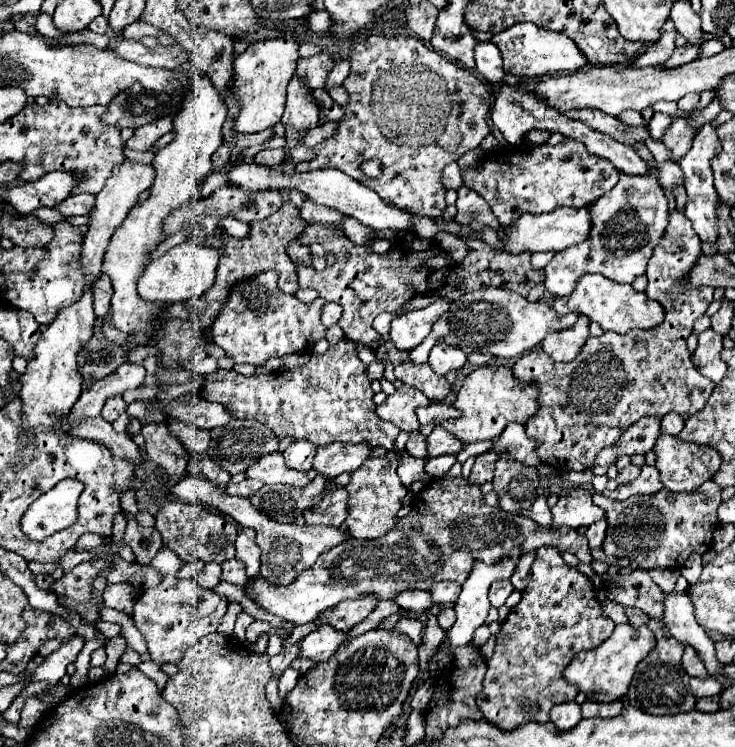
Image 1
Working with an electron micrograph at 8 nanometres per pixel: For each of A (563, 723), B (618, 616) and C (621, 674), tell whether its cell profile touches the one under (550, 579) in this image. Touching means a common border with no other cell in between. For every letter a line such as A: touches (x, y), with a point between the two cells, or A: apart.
A: touches (558, 704)
B: touches (608, 616)
C: touches (577, 654)

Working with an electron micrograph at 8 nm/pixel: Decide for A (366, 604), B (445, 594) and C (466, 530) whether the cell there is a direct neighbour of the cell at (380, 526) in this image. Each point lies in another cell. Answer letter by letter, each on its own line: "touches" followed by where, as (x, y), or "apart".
A: apart
B: apart
C: touches (375, 538)

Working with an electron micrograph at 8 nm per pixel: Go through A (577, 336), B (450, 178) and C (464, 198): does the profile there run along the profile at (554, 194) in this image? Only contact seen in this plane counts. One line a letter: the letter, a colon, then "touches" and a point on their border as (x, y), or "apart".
A: apart
B: touches (462, 177)
C: touches (485, 202)

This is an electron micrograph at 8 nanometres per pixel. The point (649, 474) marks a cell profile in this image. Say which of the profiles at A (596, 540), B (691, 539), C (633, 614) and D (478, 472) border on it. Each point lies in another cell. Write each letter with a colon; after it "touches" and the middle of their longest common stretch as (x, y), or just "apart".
A: apart
B: touches (630, 497)
C: apart
D: apart

